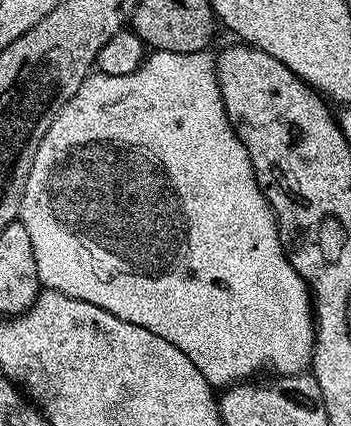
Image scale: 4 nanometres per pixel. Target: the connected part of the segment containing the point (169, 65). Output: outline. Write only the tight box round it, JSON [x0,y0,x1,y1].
[19,50,315,389]

